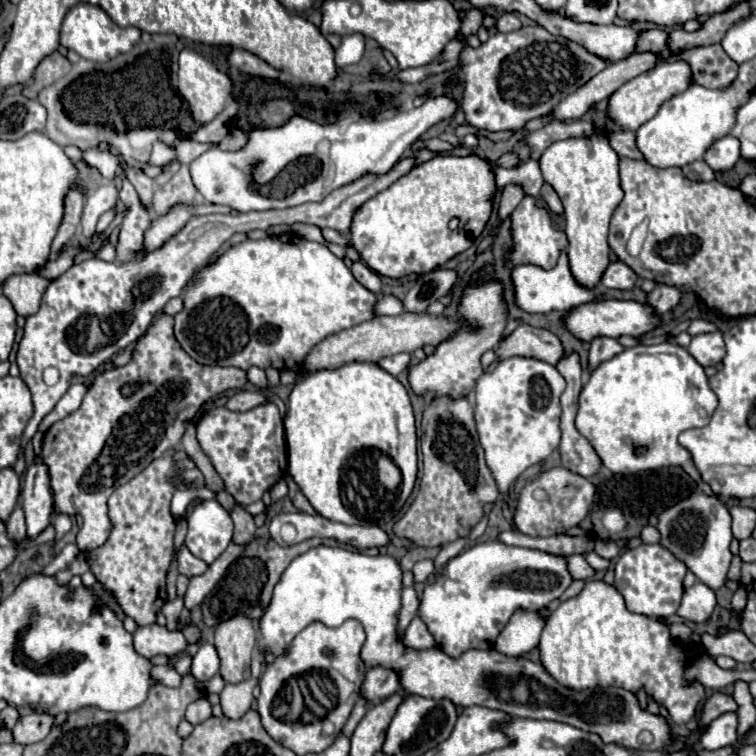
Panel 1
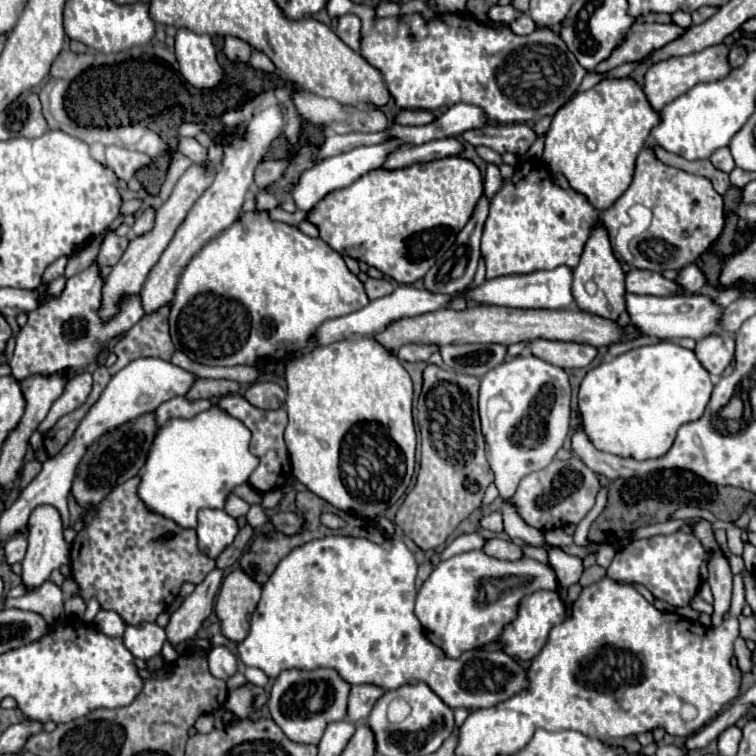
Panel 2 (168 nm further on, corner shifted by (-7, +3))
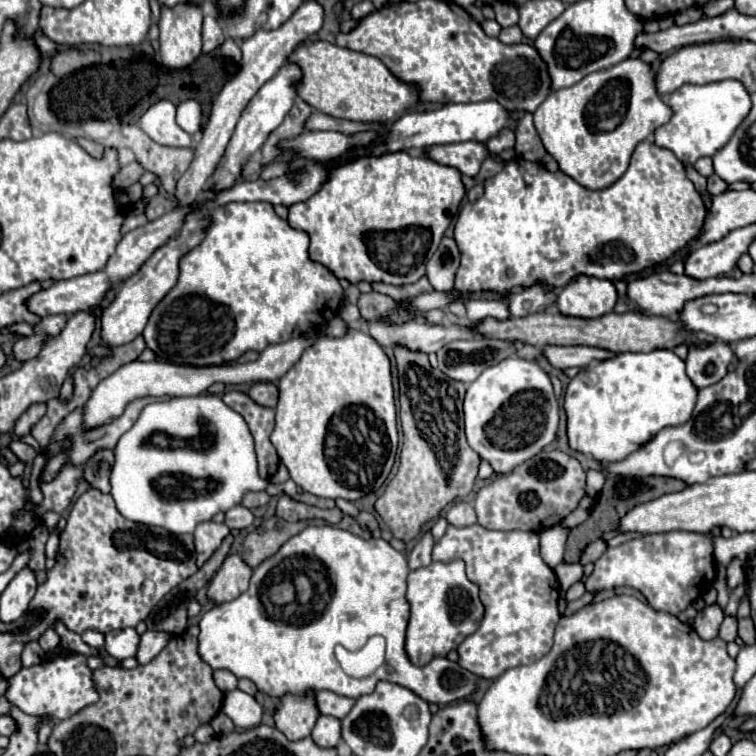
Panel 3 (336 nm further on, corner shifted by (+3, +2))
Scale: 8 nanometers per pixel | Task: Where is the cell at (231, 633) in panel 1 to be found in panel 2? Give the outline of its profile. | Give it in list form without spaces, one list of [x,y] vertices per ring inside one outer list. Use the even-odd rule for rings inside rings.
[[[233,571],[223,579],[217,595],[215,613],[221,621],[223,635],[233,643],[241,643],[249,635],[251,617],[261,599],[261,587],[243,571]]]

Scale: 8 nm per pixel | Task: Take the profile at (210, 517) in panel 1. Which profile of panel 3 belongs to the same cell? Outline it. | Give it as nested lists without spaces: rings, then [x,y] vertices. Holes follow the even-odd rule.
[[[201,522],[201,526],[195,528],[195,548],[197,548],[197,564],[205,564],[211,554],[221,546],[221,540],[229,534],[229,528],[225,524],[217,522]]]

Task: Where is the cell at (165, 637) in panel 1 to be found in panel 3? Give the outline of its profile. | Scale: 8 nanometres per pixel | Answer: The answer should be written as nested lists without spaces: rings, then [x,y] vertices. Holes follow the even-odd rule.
[[[123,628],[105,634],[103,648],[115,660],[123,660],[123,658],[131,658],[137,652],[137,642],[139,642],[139,634],[135,632],[135,628]]]

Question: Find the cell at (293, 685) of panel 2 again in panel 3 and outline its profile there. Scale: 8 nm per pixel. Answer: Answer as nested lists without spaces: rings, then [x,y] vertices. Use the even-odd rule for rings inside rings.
[[[309,694],[279,698],[275,710],[275,728],[281,730],[289,740],[303,740],[311,734],[319,714],[313,710],[313,702],[309,702]]]

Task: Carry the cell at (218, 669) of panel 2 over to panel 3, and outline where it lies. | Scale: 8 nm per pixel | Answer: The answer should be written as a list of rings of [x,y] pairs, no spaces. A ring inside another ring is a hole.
[[[215,670],[213,678],[221,692],[231,692],[237,688],[237,678],[233,678],[233,674],[229,674],[227,670]]]

